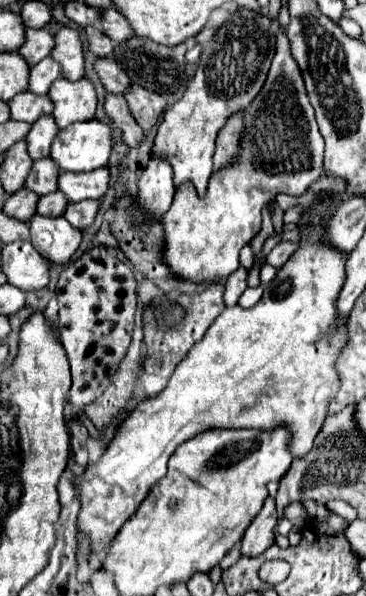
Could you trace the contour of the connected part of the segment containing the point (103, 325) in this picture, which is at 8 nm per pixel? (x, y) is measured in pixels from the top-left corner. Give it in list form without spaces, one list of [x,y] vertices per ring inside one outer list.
[[[98,247],[84,253],[84,257],[80,257],[74,265],[66,267],[60,273],[60,279],[56,285],[56,299],[60,305],[60,341],[72,369],[70,401],[74,409],[80,411],[84,405],[92,403],[96,397],[100,397],[106,391],[106,387],[112,383],[112,377],[118,369],[120,359],[126,355],[126,349],[132,339],[132,329],[134,329],[136,279],[128,265],[116,259],[108,249]]]

